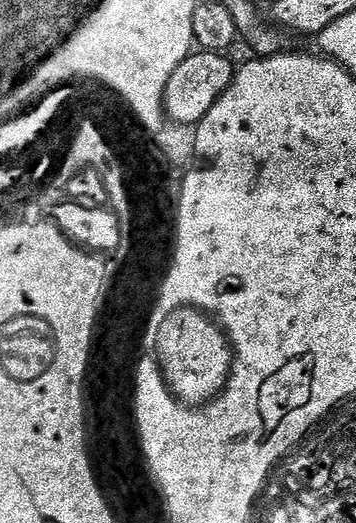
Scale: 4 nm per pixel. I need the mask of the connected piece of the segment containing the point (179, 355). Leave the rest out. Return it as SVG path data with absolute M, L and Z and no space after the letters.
M178 312L171 316L160 332L160 351L168 379L180 395L186 398L185 405L203 405L217 397L228 378L232 376L234 350L226 347L228 337L218 325L208 325L207 318L192 312Z

